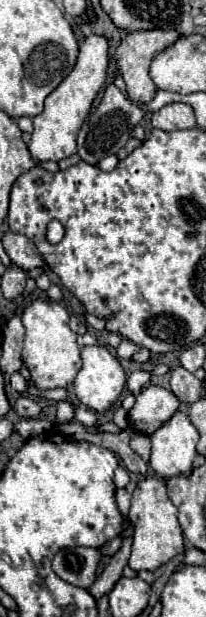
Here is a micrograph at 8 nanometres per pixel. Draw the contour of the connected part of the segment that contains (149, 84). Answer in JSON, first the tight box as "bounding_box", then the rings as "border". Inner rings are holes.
{"bounding_box":[115,29,179,103],"border":[[[153,29],[153,31],[135,31],[129,33],[117,47],[115,59],[119,71],[127,85],[127,95],[131,101],[149,103],[153,93],[153,79],[149,77],[149,65],[157,53],[173,45],[179,39],[175,29]]]}

